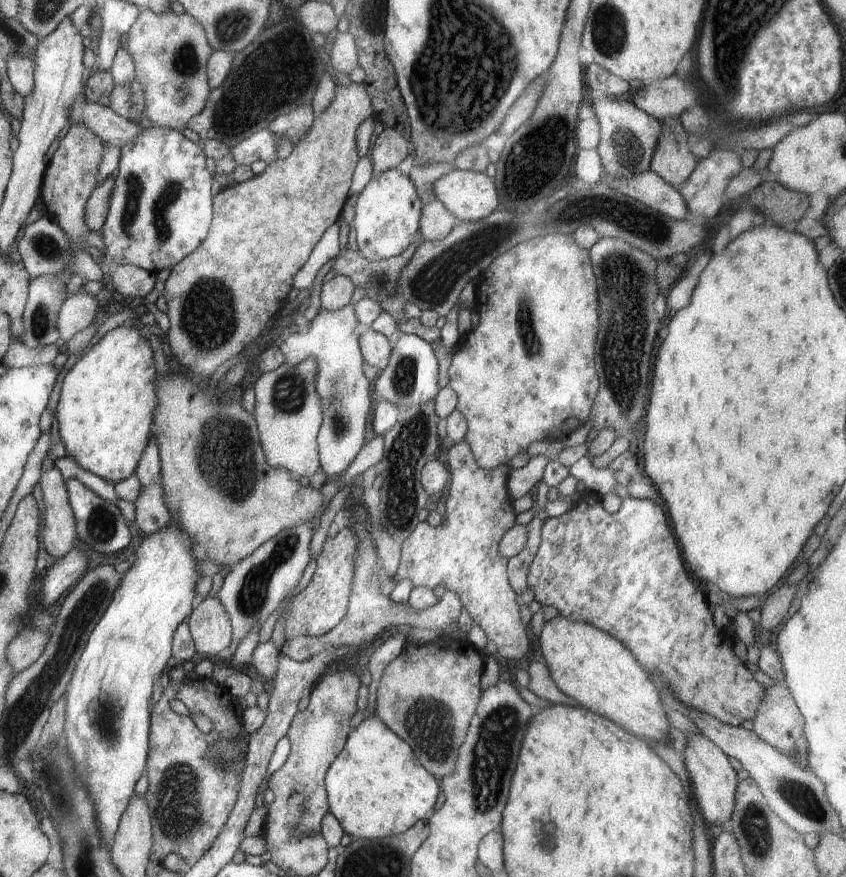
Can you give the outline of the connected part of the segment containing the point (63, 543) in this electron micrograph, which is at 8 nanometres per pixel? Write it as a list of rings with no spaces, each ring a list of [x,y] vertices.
[[[54,466],[40,475],[36,494],[41,497],[40,519],[44,521],[41,544],[52,557],[62,558],[74,549],[78,534],[64,478]]]

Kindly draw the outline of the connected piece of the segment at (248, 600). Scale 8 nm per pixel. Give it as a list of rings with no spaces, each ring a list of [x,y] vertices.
[[[312,519],[308,522],[296,522],[294,526],[284,528],[266,542],[262,542],[252,554],[232,567],[232,572],[227,574],[217,598],[228,612],[234,644],[238,644],[254,626],[260,626],[262,630],[268,614],[272,614],[298,586],[310,561],[313,534]]]

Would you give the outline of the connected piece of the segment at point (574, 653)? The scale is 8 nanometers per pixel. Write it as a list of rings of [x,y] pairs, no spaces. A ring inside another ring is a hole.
[[[560,614],[545,622],[539,637],[545,664],[561,692],[628,733],[654,742],[668,742],[672,724],[668,722],[661,693],[647,670],[620,640],[586,622],[572,622]]]

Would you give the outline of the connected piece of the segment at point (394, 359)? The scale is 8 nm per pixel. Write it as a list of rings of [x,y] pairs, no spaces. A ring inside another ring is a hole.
[[[406,332],[398,335],[392,344],[392,353],[388,365],[379,372],[374,382],[374,392],[378,398],[385,398],[388,402],[406,409],[408,406],[425,404],[434,401],[436,394],[441,390],[438,388],[439,363],[433,346],[417,336]]]

